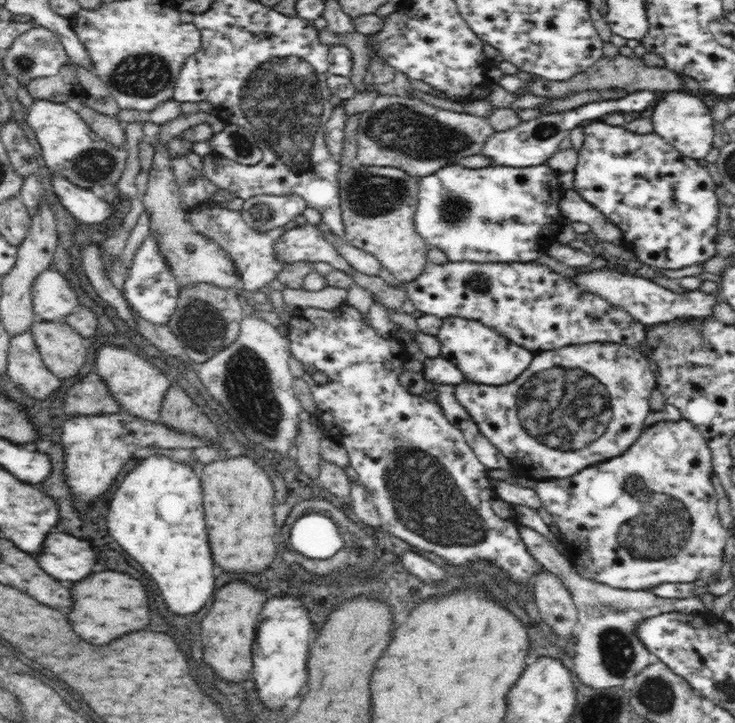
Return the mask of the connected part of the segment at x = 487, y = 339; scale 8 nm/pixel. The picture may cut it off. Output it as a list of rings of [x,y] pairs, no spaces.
[[[444,318],[436,338],[442,347],[440,356],[452,361],[464,373],[464,380],[485,385],[498,386],[516,380],[536,355],[501,336],[493,328],[467,318]]]

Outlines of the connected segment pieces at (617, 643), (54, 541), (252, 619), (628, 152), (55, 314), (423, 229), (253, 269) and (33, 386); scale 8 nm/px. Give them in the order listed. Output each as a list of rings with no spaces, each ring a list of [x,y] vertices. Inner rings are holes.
[[[516,524],[519,535],[539,564],[551,573],[560,577],[560,581],[570,591],[574,604],[578,609],[578,618],[582,624],[577,636],[576,656],[574,656],[574,672],[576,676],[590,688],[612,688],[630,684],[639,672],[648,665],[656,664],[658,657],[646,649],[646,645],[636,635],[636,624],[642,620],[654,618],[666,612],[679,612],[685,616],[705,614],[702,599],[698,596],[690,598],[664,598],[656,596],[650,590],[624,590],[612,588],[602,582],[594,582],[577,573],[577,568],[569,560],[568,554],[554,549],[554,544],[544,535],[525,525]]]
[[[62,532],[48,536],[44,558],[40,556],[40,566],[44,566],[50,576],[66,582],[78,582],[90,576],[96,562],[98,554],[86,540],[66,536]]]
[[[228,582],[216,596],[210,612],[202,620],[202,640],[206,646],[204,662],[218,672],[224,680],[244,680],[246,672],[252,670],[252,648],[256,640],[256,628],[260,624],[260,612],[266,604],[266,592],[250,586],[248,582]]]
[[[602,120],[587,122],[582,127],[585,139],[578,150],[573,189],[620,229],[622,245],[629,248],[640,263],[659,270],[678,270],[715,256],[719,200],[715,192],[717,184],[707,167],[684,156],[654,132],[636,134],[626,130],[624,125],[612,126]]]
[[[54,267],[36,276],[32,284],[35,320],[62,321],[80,305],[70,282]]]
[[[548,163],[526,168],[490,165],[472,169],[459,164],[444,166],[434,174],[421,177],[414,227],[424,241],[440,248],[452,262],[535,261],[556,242],[558,233],[567,222],[559,211],[563,188],[558,176],[559,172]]]
[[[196,206],[187,212],[189,221],[193,226],[204,236],[218,243],[232,257],[239,279],[243,282],[244,294],[252,295],[262,286],[268,285],[284,270],[286,264],[278,261],[278,257],[274,253],[274,244],[286,232],[286,228],[276,227],[272,230],[258,231],[244,221],[240,211],[220,207],[208,209]]]
[[[30,328],[9,340],[8,374],[30,396],[44,400],[60,388],[61,379],[46,367]]]

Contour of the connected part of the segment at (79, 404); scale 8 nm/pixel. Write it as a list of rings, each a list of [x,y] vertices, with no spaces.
[[[94,370],[86,378],[81,376],[80,382],[76,382],[68,390],[64,410],[66,410],[66,417],[98,416],[98,414],[122,412],[114,395],[108,391],[108,385]]]

